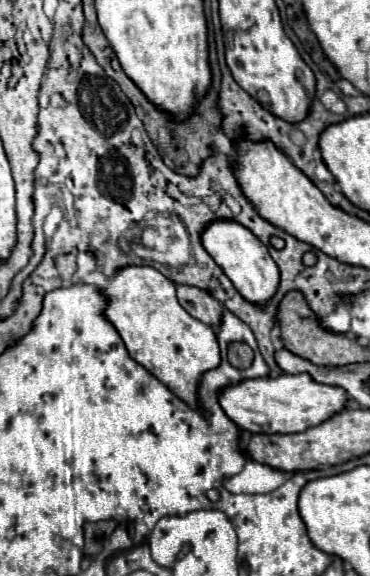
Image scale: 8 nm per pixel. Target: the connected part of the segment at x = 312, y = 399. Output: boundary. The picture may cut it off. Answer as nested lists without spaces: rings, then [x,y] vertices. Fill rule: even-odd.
[[[308,373],[278,377],[260,377],[244,379],[236,385],[222,387],[218,393],[218,403],[242,431],[250,433],[300,433],[308,427],[314,427],[334,413],[342,411],[348,403],[348,393],[340,387],[316,383]]]

